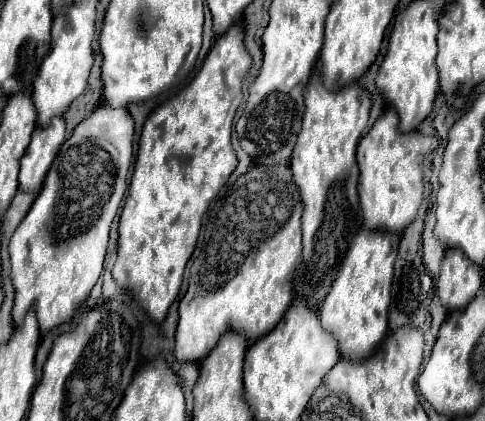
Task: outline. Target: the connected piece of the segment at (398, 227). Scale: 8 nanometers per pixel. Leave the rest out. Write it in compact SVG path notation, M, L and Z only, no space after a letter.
M388 109L374 127L358 143L360 165L360 207L364 227L402 233L416 217L424 199L424 171L422 161L430 151L430 139L420 133L402 133L398 129L398 115Z

